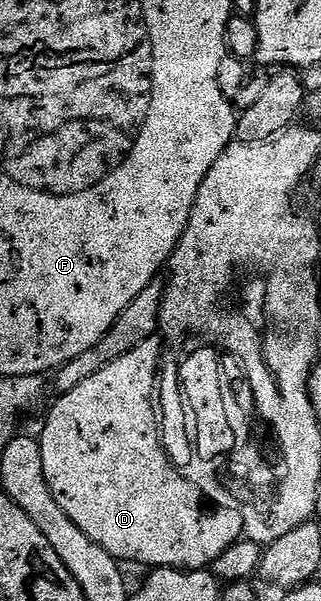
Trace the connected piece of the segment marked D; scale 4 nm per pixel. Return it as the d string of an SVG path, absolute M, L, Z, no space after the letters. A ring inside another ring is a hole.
M156 337L142 341L142 345L138 345L138 349L126 353L126 357L118 357L118 361L106 365L106 369L102 369L102 373L90 377L90 381L82 381L82 385L78 385L78 389L65 391L59 396L60 400L53 405L52 412L49 413L48 420L44 423L44 432L39 432L38 435L42 449L42 469L46 473L50 493L54 493L54 501L58 501L58 505L62 505L66 517L70 517L70 521L74 521L74 525L78 525L78 529L82 529L82 533L86 533L86 537L90 537L98 545L102 545L102 549L106 549L106 553L110 553L117 561L123 561L125 564L127 564L126 562L141 563L142 566L148 567L147 569L202 571L211 568L216 559L222 557L222 553L226 553L226 549L233 547L243 536L243 517L235 510L204 511L203 505L200 504L202 491L195 487L191 478L183 479L180 476L183 474L173 467L172 462L166 457L164 446L160 440L158 407L154 402L158 395L156 374L160 371L159 342L161 343L161 340Z

